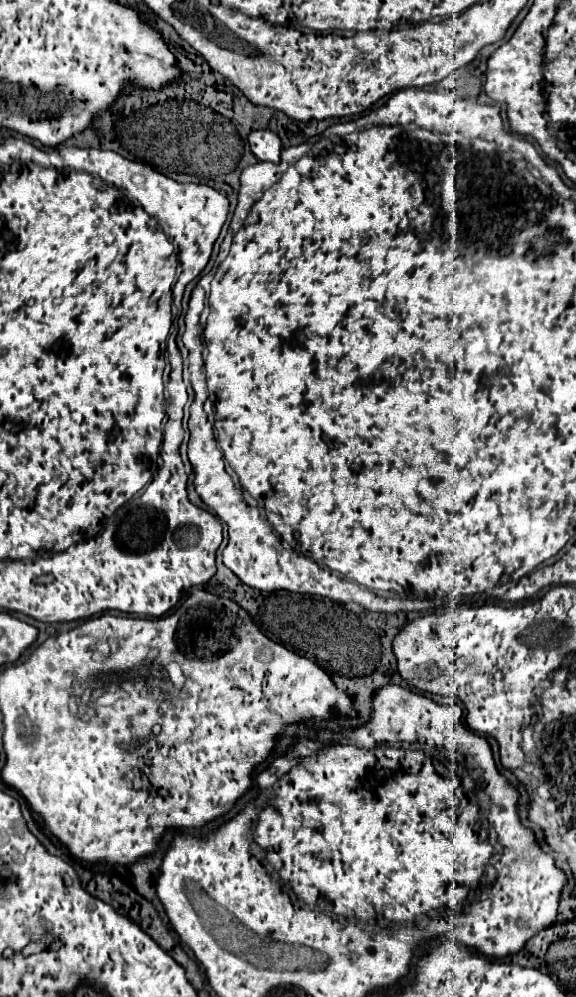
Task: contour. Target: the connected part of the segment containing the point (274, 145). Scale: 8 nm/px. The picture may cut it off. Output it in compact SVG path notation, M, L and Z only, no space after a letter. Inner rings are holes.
M254 130L248 136L248 142L250 142L250 150L254 152L254 156L258 160L268 160L268 162L280 160L282 142L280 142L276 132L272 132L272 130Z

